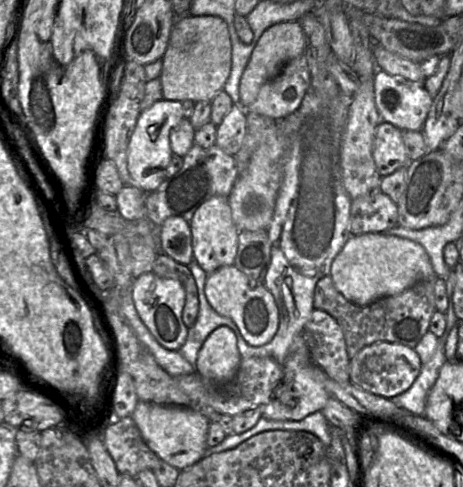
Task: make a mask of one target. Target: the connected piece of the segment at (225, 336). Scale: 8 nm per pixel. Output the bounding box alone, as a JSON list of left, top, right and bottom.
[195,326,241,385]

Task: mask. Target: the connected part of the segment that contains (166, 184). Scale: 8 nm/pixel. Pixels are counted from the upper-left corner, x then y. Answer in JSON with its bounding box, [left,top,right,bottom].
[145,144,238,227]

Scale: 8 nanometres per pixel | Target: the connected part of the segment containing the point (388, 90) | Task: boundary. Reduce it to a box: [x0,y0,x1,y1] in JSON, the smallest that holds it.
[373,70,433,131]

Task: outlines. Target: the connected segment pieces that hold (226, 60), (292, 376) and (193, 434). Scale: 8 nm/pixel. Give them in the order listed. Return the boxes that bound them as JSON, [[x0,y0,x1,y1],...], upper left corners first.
[[162,16,232,102],[260,345,330,421],[132,401,210,470]]

